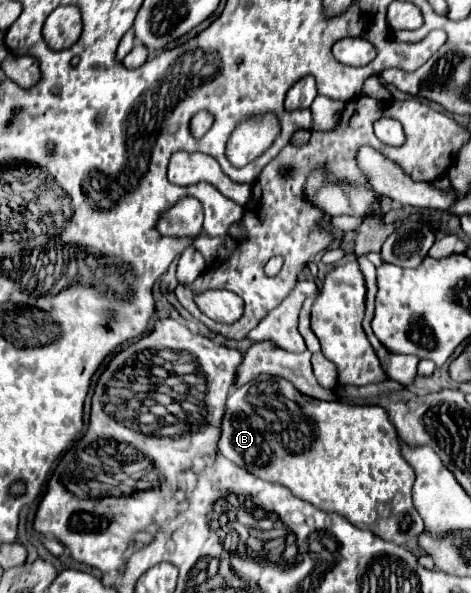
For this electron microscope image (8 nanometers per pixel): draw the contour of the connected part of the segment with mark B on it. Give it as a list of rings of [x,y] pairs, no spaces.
[[[261,374],[227,398],[219,452],[247,472],[267,482],[287,486],[295,496],[307,500],[315,508],[323,512],[337,512],[351,524],[371,530],[383,540],[407,544],[407,538],[417,538],[417,534],[423,532],[423,520],[411,502],[415,472],[401,456],[397,432],[383,408],[309,400],[297,392],[289,380]]]

